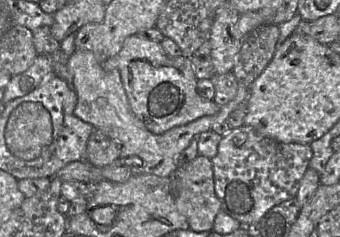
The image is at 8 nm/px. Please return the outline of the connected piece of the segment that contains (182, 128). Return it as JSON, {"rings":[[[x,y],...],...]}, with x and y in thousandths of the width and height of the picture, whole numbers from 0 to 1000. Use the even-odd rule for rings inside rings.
{"rings":[[[221,211],[200,249],[200,287],[212,312],[226,435],[218,481],[247,515],[265,519],[279,549],[297,549],[353,616],[353,662],[406,658],[415,667],[409,730],[500,747],[524,709],[532,641],[565,582],[668,506],[674,481],[724,435],[735,367],[700,350],[691,409],[665,443],[647,447],[638,477],[606,485],[538,527],[515,532],[474,565],[441,557],[421,515],[388,473],[347,291],[312,300],[271,215]]]}

